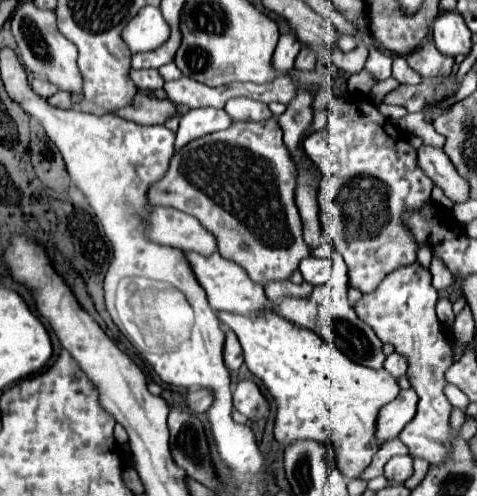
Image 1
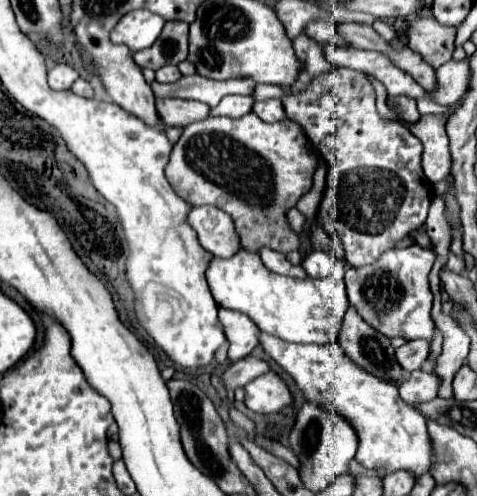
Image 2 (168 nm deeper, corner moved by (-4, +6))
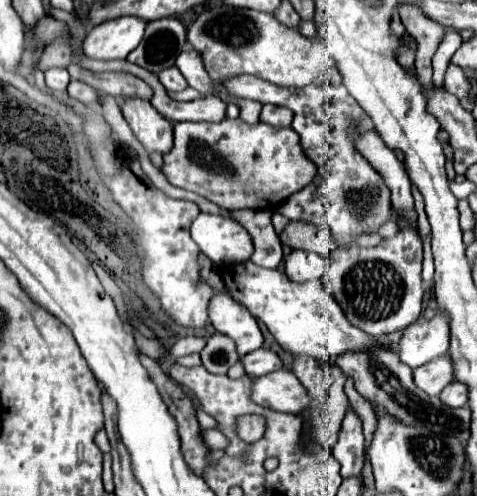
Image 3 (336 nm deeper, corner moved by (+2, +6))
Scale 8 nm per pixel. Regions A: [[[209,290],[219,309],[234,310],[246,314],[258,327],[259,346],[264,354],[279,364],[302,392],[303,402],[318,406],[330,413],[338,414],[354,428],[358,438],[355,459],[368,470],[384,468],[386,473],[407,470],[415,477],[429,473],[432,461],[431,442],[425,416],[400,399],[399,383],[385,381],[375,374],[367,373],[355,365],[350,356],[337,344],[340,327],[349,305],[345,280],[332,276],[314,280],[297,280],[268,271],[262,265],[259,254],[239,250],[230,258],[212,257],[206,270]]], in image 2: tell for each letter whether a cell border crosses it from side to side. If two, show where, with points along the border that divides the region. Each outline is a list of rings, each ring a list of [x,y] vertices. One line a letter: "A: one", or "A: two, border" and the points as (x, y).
A: two, border (259, 331), (266, 331), (285, 341), (291, 342), (336, 343)

